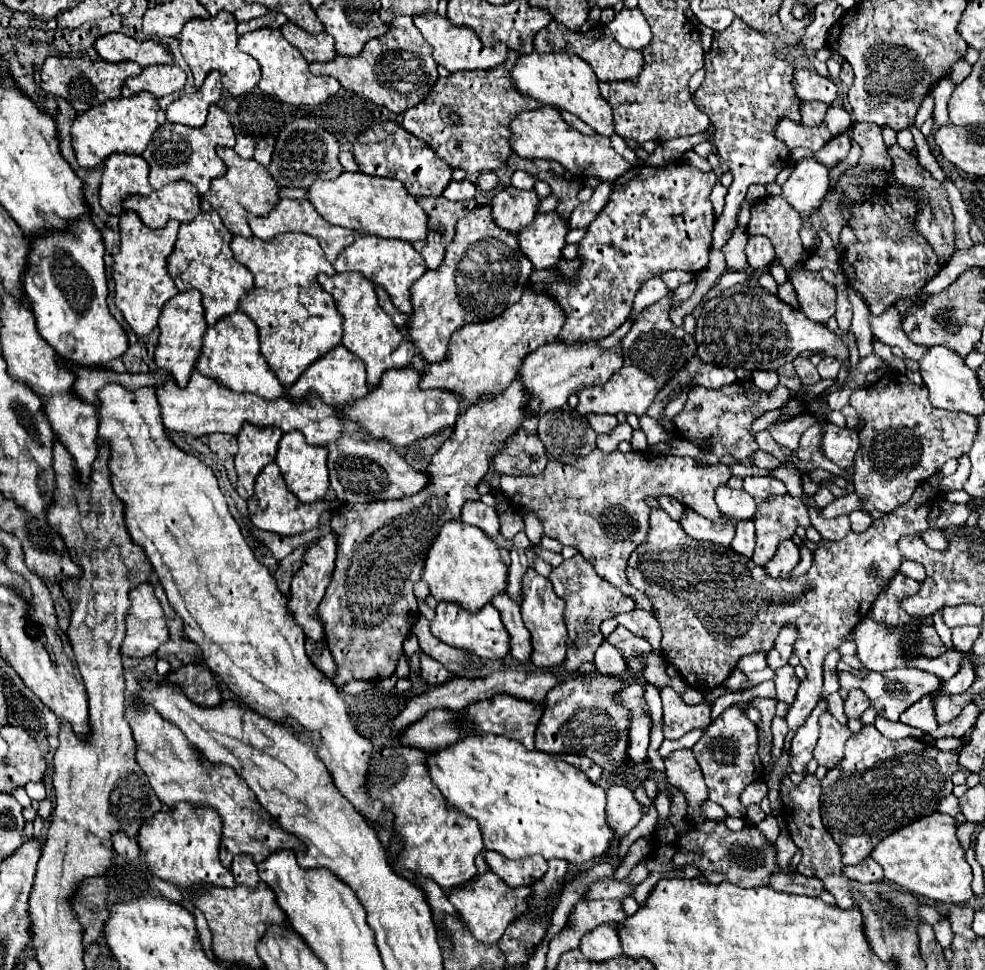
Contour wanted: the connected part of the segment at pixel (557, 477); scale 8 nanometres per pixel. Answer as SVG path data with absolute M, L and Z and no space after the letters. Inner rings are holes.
M597 449L591 455L577 459L573 465L561 465L561 463L557 465L557 463L549 461L545 471L539 475L531 475L531 477L501 475L499 485L501 485L501 491L503 491L505 499L509 501L509 505L513 505L519 513L535 511L537 515L541 515L545 535L557 539L559 543L563 543L567 547L573 547L573 549L577 547L577 551L595 567L599 577L607 579L623 595L631 597L635 601L637 609L645 609L651 615L655 615L655 609L653 609L649 597L643 595L643 591L631 587L631 583L627 583L627 577L625 577L625 567L627 567L627 559L629 559L631 551L639 543L643 543L643 539L647 537L647 531L649 531L649 511L651 509L645 503L645 497L659 497L659 495L663 495L663 491L667 491L667 495L671 495L675 499L685 499L685 507L715 521L721 515L721 511L717 509L717 505L713 501L713 493L715 493L715 487L725 485L729 481L729 477L731 477L731 467L723 465L723 463L699 465L691 457L675 457L675 455L653 457L651 453L639 453L639 451L631 451L631 453L613 451L607 455L601 449Z

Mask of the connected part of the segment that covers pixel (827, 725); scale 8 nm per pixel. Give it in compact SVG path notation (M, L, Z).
M829 711L821 715L819 725L821 725L821 735L813 757L817 759L819 765L833 769L843 759L843 747L845 747L845 741L851 737L851 733Z

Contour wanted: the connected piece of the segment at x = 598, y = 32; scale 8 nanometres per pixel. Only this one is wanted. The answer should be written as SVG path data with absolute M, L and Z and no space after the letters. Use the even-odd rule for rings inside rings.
M551 21L543 31L539 31L535 35L535 51L539 53L557 53L557 51L567 51L573 53L577 57L581 57L583 61L587 61L597 79L599 81L627 81L627 79L637 79L637 75L641 75L643 71L643 55L641 51L633 51L633 49L623 49L611 35L611 31L607 31L607 25L599 23L595 27L591 27L587 33L581 31L567 31L567 27L563 27L561 23Z

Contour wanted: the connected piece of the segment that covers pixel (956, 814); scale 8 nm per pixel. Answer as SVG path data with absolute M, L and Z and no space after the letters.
M947 795L947 797L943 797L943 801L939 801L939 805L937 805L937 811L939 811L939 813L947 813L947 815L951 815L951 817L955 819L957 825L961 825L961 823L965 821L963 813L959 811L959 799L957 799L955 795Z

